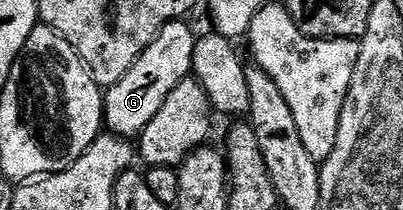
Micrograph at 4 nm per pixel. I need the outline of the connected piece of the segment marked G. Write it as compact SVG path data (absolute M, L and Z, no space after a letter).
M185 19L174 20L160 30L158 37L140 54L140 58L116 82L104 92L104 124L113 135L123 138L141 136L144 126L156 118L156 110L164 106L164 98L176 90L181 80L192 72L192 54L196 32L186 25Z

